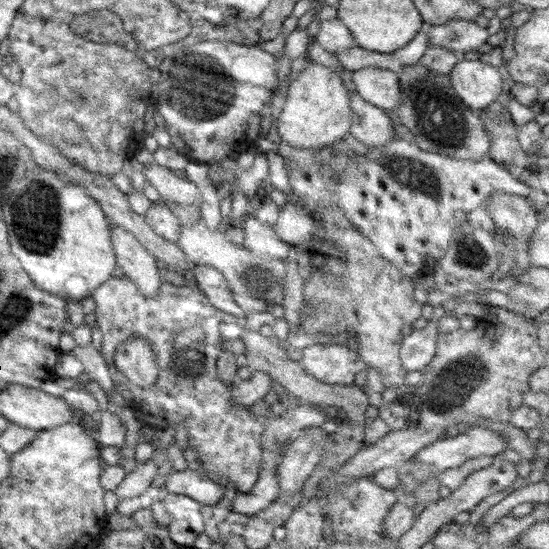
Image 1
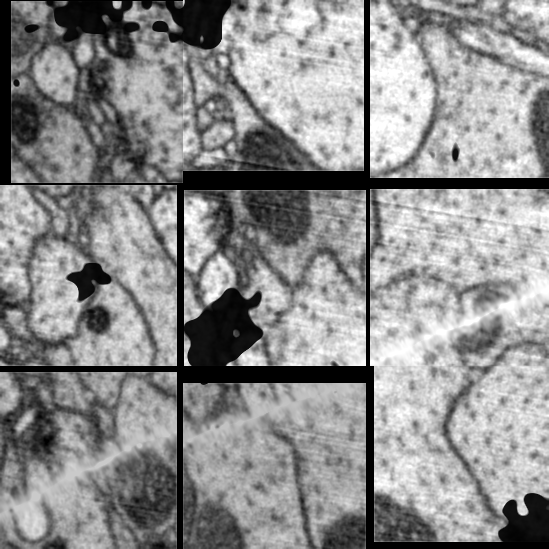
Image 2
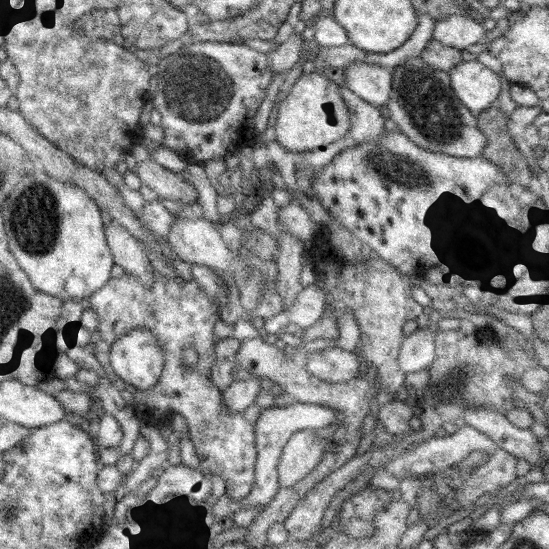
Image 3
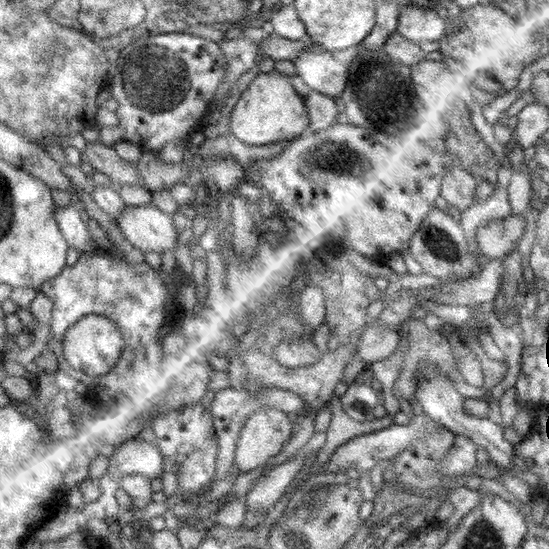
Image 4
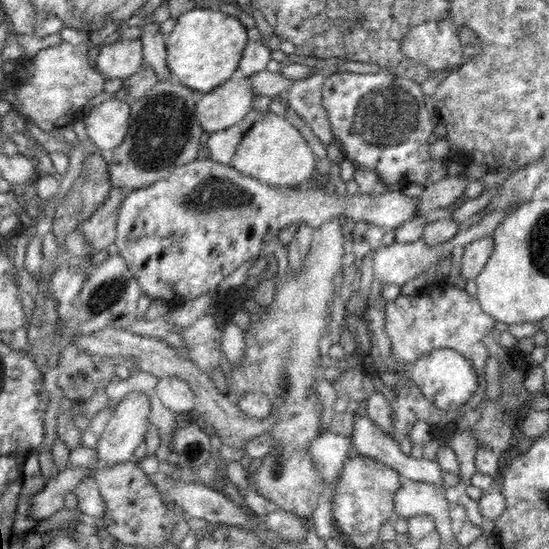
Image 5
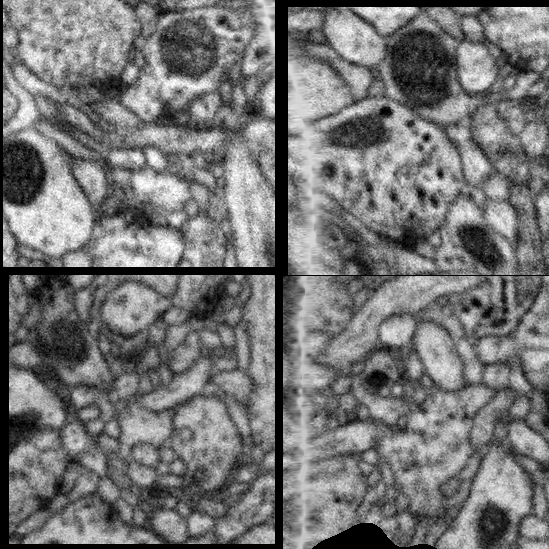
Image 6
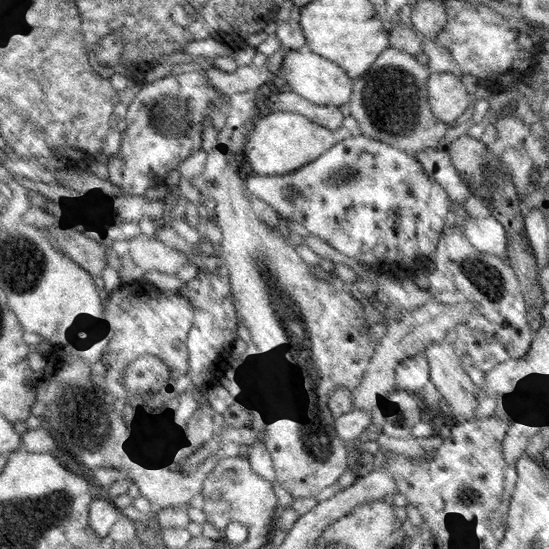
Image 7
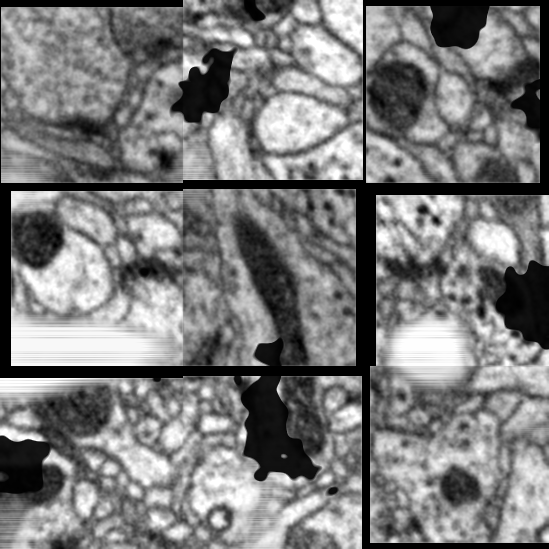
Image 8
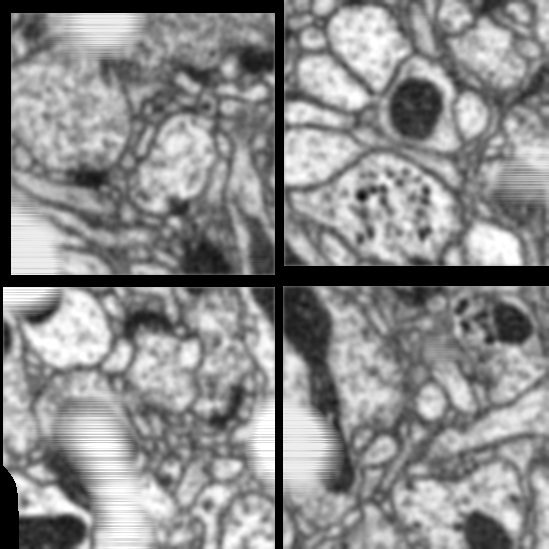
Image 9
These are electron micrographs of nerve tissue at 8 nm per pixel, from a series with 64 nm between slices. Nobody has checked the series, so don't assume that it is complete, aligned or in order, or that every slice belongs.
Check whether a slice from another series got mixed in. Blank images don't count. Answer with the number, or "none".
2

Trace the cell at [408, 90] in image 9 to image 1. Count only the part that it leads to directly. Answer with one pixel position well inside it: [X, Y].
[438, 122]

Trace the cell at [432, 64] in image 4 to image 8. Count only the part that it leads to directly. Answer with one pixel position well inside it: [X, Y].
[453, 99]

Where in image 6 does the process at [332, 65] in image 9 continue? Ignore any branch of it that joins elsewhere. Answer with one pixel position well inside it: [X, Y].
[352, 38]

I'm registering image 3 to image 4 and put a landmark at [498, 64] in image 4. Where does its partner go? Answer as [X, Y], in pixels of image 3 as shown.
[529, 76]

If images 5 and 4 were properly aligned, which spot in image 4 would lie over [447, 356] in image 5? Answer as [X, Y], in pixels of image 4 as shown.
[94, 319]

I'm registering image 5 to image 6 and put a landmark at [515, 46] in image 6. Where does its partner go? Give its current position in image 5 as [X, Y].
[71, 103]

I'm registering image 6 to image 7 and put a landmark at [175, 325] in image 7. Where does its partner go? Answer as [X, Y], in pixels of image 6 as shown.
[162, 257]

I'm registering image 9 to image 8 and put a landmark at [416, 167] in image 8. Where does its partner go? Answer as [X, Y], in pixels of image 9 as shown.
[439, 182]

